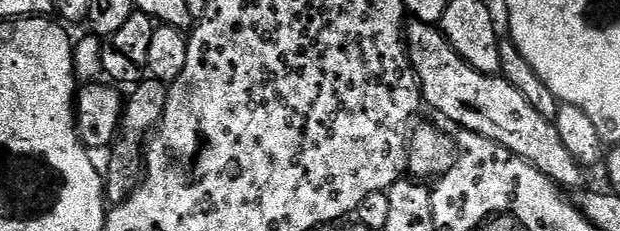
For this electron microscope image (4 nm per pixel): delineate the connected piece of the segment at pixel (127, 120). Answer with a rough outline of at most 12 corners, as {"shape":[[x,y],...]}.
{"shape":[[147,77],[125,100],[104,167],[106,198],[125,202],[144,174],[144,144],[164,117],[167,84]]}

